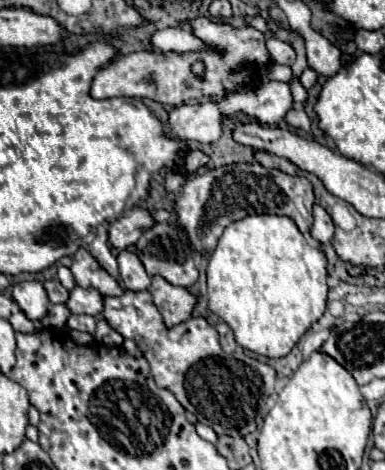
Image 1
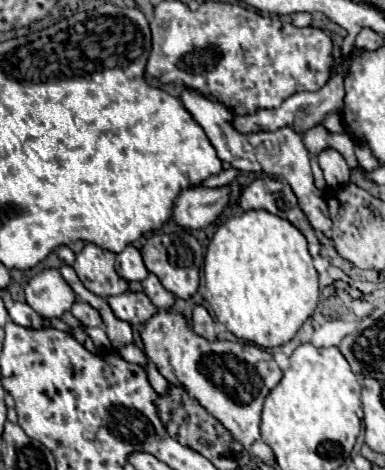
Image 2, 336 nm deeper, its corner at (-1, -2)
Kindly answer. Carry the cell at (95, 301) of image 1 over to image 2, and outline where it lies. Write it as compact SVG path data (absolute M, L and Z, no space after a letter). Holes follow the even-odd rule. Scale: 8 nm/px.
M128 290L124 294L110 296L108 304L114 310L116 318L126 320L132 326L148 322L148 318L152 318L152 314L158 312L158 306L154 306L144 292L130 292Z

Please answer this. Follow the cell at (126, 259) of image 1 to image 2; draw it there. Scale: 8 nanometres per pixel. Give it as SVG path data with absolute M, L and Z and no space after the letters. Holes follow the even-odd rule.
M132 244L126 246L118 256L116 256L116 266L118 266L118 274L122 278L126 278L128 282L132 280L144 280L148 276L148 270L142 262L142 256L138 252L138 248L134 248Z

